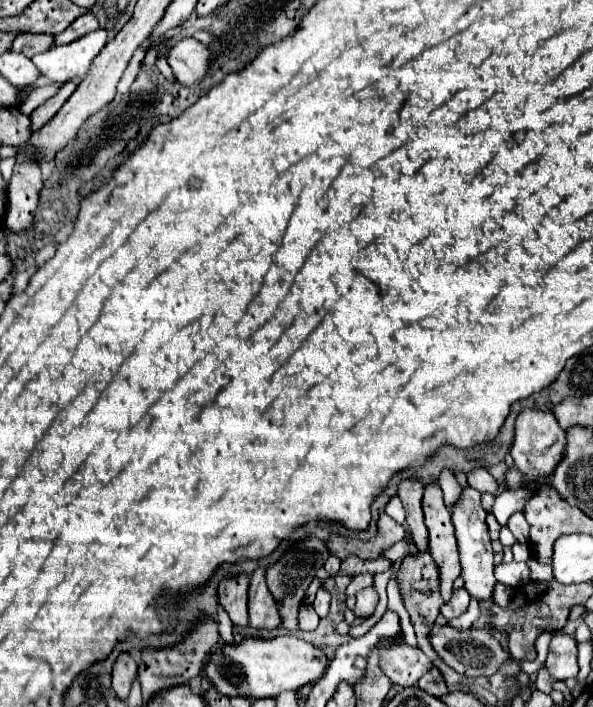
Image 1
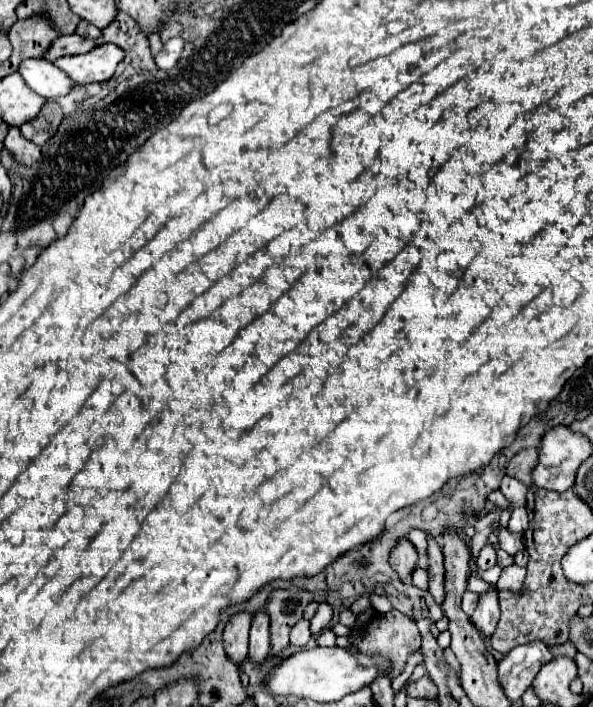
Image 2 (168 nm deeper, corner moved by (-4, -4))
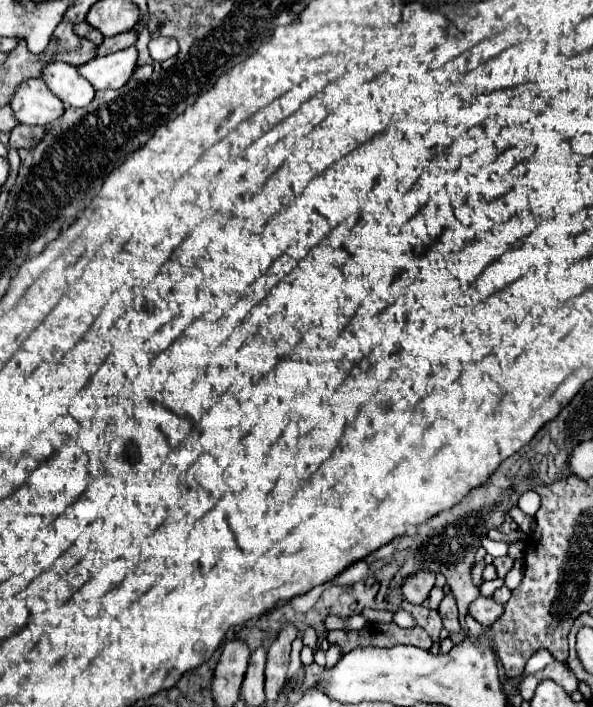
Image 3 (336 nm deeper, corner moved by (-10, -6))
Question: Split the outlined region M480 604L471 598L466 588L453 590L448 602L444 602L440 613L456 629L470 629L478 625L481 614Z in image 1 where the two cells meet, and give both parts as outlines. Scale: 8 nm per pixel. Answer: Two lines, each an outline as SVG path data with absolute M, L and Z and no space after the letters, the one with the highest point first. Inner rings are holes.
M466 588L453 590L452 596L448 602L444 602L440 608L440 613L450 622L455 617L462 615L469 606L469 594Z
M469 598L468 610L462 615L455 617L449 624L456 629L470 629L472 626L478 625L478 620L481 614L480 604L475 598Z

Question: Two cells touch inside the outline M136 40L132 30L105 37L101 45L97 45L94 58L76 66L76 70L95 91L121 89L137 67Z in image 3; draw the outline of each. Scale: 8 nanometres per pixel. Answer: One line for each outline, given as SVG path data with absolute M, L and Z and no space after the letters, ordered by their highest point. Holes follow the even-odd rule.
M132 30L124 31L124 33L119 33L119 35L114 35L113 37L105 37L101 45L97 45L94 54L95 56L104 56L128 47L133 47L136 40L137 35Z
M133 46L109 55L94 56L87 63L76 66L76 70L95 91L116 90L126 86L132 78L137 58L137 49Z

